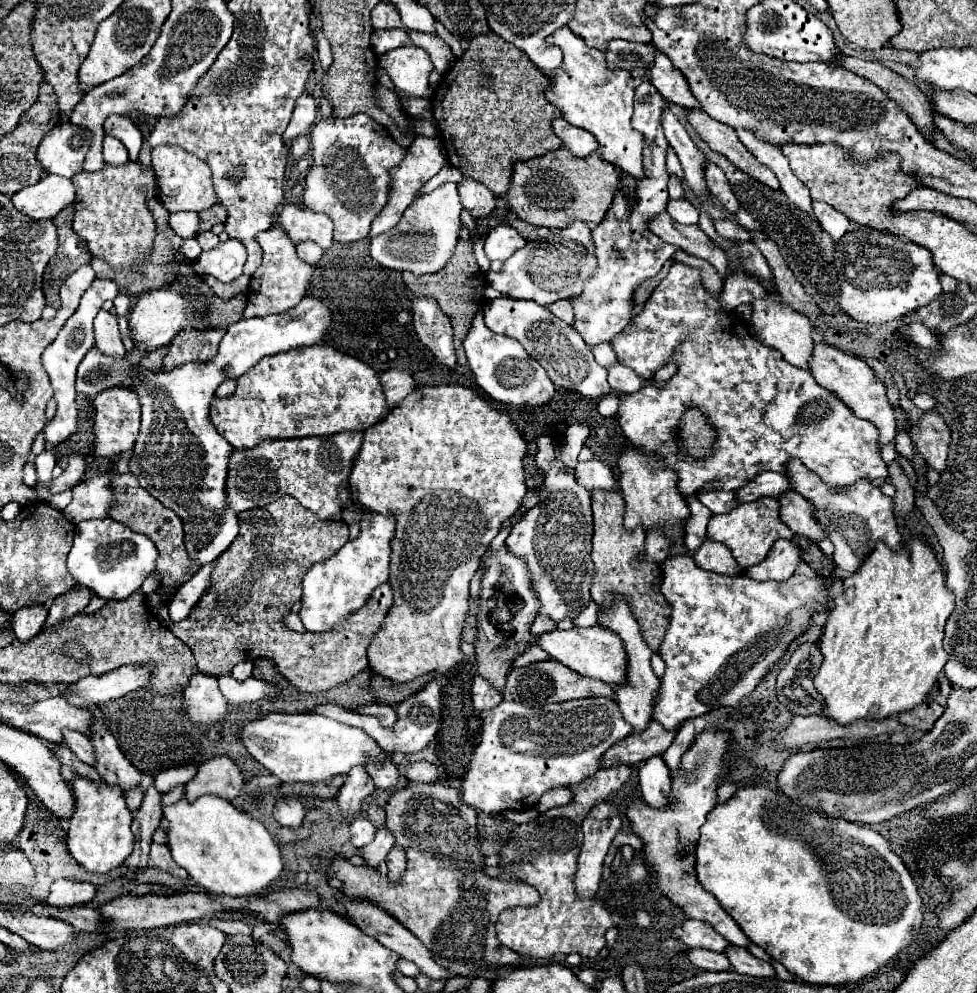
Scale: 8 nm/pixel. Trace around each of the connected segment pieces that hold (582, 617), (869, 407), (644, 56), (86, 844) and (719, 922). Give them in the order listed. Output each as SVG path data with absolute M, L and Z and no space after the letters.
M594 601L576 617L574 621L576 627L594 627L598 625L598 605L594 605Z
M816 343L816 353L812 355L812 377L816 379L816 383L828 391L832 391L844 405L848 405L852 409L852 413L860 419L872 421L880 433L880 447L884 447L886 443L890 443L896 435L896 417L894 417L894 409L886 399L886 389L880 381L876 381L878 377L874 375L874 371L858 357L854 355L846 355L826 343Z
M616 39L608 45L606 63L608 69L626 69L632 73L648 73L658 49L654 43L632 43L624 39Z
M76 777L72 781L72 791L76 797L76 811L70 817L68 849L86 871L108 875L110 871L118 869L134 851L134 835L130 829L134 815L124 803L124 793L112 785L92 783L86 777Z
M714 731L700 733L696 741L692 743L692 747L684 753L682 763L680 763L682 767L672 773L672 795L674 795L672 805L668 809L652 809L644 805L644 801L634 801L628 807L628 819L632 823L634 833L644 841L646 863L652 865L654 877L662 893L668 895L676 905L680 905L690 919L700 919L700 921L710 923L732 945L748 949L752 941L744 935L738 923L720 907L716 897L704 891L702 885L696 881L694 855L676 857L678 845L686 841L696 841L700 835L700 827L706 821L706 815L716 807L716 789L724 777L722 757L726 755L726 749L728 749L726 733L714 733Z

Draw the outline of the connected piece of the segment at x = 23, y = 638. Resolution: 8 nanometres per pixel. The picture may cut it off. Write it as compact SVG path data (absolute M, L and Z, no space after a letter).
M34 605L34 607L16 611L12 615L12 631L14 631L16 639L20 643L26 643L32 637L36 637L36 633L40 633L40 629L44 629L46 615L48 615L48 609L44 605Z

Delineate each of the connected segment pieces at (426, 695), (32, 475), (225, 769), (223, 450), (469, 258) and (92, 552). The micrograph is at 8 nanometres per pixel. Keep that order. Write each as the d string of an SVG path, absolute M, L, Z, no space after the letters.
M432 681L432 683L428 683L426 689L408 697L408 701L402 701L400 705L396 705L398 721L392 727L382 727L376 717L358 715L358 713L344 709L340 705L322 705L322 707L316 707L314 711L320 715L326 715L326 717L332 717L340 723L360 727L366 733L372 733L372 737L376 737L376 741L380 741L380 745L384 745L384 749L396 749L400 753L416 753L416 751L422 751L424 747L428 747L430 741L434 741L434 737L440 729L440 723L442 723L440 707L442 707L442 687L436 681Z
M38 435L38 437L34 439L34 443L32 443L32 451L30 451L30 455L28 455L28 463L24 465L24 483L26 483L28 487L34 487L34 485L36 485L36 471L34 471L34 459L36 459L36 455L38 455L38 451L36 451L38 443L40 443L40 435Z
M214 757L200 765L196 777L186 785L184 799L196 801L202 795L216 795L226 801L234 801L244 787L240 769L228 757Z
M306 295L296 307L278 313L278 315L268 315L268 317L258 317L258 319L248 319L248 321L238 321L236 325L230 325L224 339L220 341L220 351L218 355L208 361L208 363L186 363L182 367L176 367L174 371L144 371L138 367L132 367L126 359L124 361L112 361L104 357L98 349L90 349L76 375L76 391L92 397L100 393L104 387L112 385L132 385L140 393L140 403L142 403L142 429L138 435L138 441L134 445L134 455L130 461L130 471L138 477L140 485L156 497L162 505L168 509L176 511L178 517L184 523L184 545L190 557L190 567L188 573L194 575L202 565L212 563L216 557L220 557L230 543L238 535L238 515L232 513L230 509L224 509L224 479L226 479L226 469L228 469L228 457L232 453L232 445L216 433L212 421L210 421L210 403L214 397L214 391L218 389L220 383L228 379L238 379L248 369L252 369L260 359L268 355L276 355L282 351L290 351L296 347L304 345L318 345L326 339L328 331L332 329L332 311L326 303L322 303L316 295Z
M472 235L468 239L458 239L450 261L438 273L420 275L420 277L416 277L410 271L404 271L402 273L404 283L408 285L410 291L414 291L416 295L430 295L430 297L434 297L438 301L440 309L450 317L450 323L454 327L454 347L456 347L458 363L462 363L462 365L466 365L466 355L464 355L462 341L464 341L464 337L466 337L466 333L468 333L468 329L470 329L472 319L476 317L476 313L482 311L482 307L488 303L486 297L478 291L480 287L486 287L486 277L484 277L484 273L480 271L480 267L476 263L476 257L474 257L474 241L476 241L476 237L472 237Z
M114 519L80 521L76 525L74 545L68 553L68 571L78 585L88 587L98 597L122 601L134 595L144 579L156 571L156 559L158 549L144 533L136 533Z

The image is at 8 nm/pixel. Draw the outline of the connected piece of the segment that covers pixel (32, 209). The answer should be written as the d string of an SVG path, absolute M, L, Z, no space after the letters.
M44 175L34 187L24 187L16 195L12 195L14 207L30 219L52 219L72 201L72 181L56 175Z

